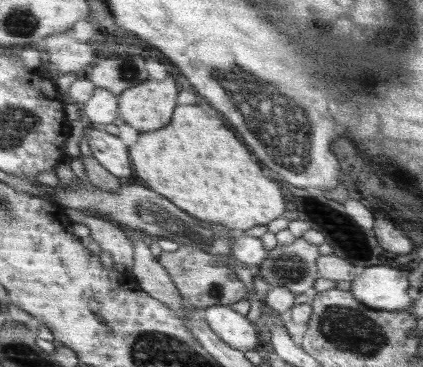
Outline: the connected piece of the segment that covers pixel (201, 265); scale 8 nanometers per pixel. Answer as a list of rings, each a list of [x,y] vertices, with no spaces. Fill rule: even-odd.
[[[187,245],[180,246],[175,252],[163,252],[157,261],[165,268],[189,306],[197,309],[229,306],[247,298],[247,286],[236,272],[231,267],[220,264],[211,253],[205,253],[204,250]]]

